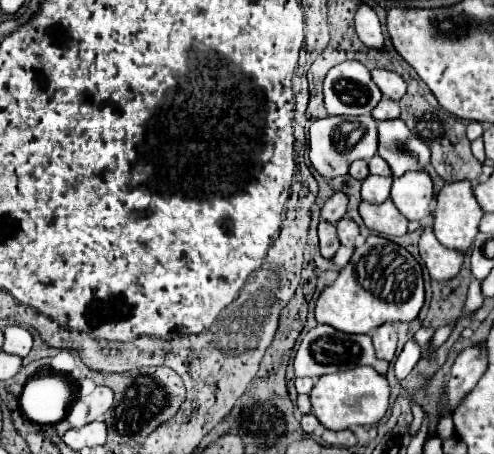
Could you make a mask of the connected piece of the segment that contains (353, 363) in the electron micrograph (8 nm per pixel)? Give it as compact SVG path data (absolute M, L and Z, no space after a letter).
M317 324L313 330L309 330L305 334L305 338L301 340L295 360L293 360L293 368L295 368L295 376L323 376L323 374L331 374L331 372L339 372L339 370L349 370L349 368L357 368L357 366L373 366L379 374L387 372L389 362L381 362L381 358L375 356L373 350L373 342L371 336L367 334L341 334L337 330L333 330L331 326L325 324Z

